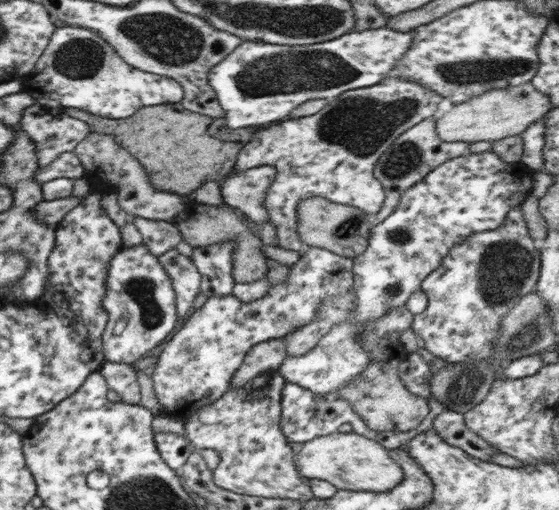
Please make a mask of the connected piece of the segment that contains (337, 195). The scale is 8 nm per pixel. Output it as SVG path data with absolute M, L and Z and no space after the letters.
M396 77L384 78L369 87L346 90L329 99L326 106L316 114L280 121L276 126L270 124L270 128L260 128L258 132L252 132L250 141L240 147L236 160L238 164L234 164L232 171L240 172L254 167L272 167L275 170L274 178L265 188L262 206L268 221L276 229L277 247L301 254L308 247L298 239L296 226L298 201L310 197L322 197L331 203L359 208L359 211L367 216L376 215L384 200L383 188L373 175L378 157L407 128L413 127L421 120L429 119L440 100L442 97L439 94L415 82Z

